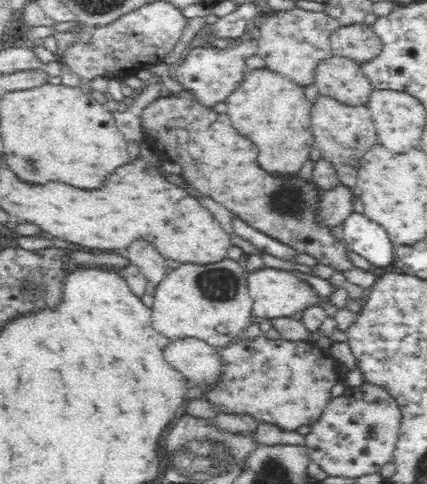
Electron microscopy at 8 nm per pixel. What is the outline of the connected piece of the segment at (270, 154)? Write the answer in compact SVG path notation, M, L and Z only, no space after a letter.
M266 68L254 69L225 100L232 126L258 146L258 164L264 172L294 178L317 146L309 127L311 102L299 84Z

